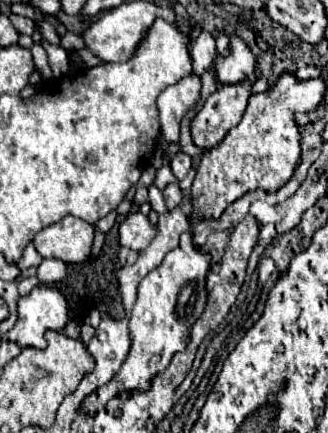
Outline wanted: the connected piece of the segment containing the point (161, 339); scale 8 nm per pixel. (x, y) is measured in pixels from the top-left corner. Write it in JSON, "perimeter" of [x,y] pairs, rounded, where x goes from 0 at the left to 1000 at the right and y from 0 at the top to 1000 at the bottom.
{"perimeter":[[[567,536],[549,545],[546,568],[503,591],[497,610],[424,651],[418,697],[393,739],[399,808],[387,818],[387,831],[375,836],[369,855],[332,878],[332,887],[296,896],[277,915],[259,919],[241,947],[247,956],[290,961],[338,919],[375,905],[448,905],[460,896],[460,878],[515,845],[527,818],[564,808],[582,758],[625,711],[625,637],[637,628],[637,600],[637,587],[619,587],[591,566],[585,540]]]}

